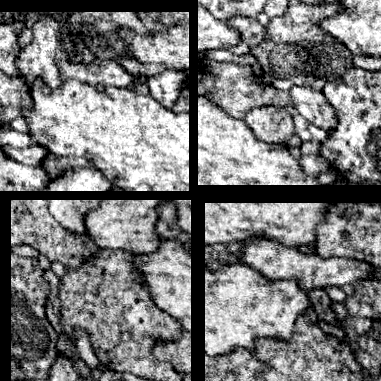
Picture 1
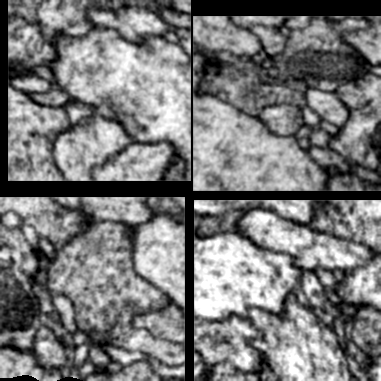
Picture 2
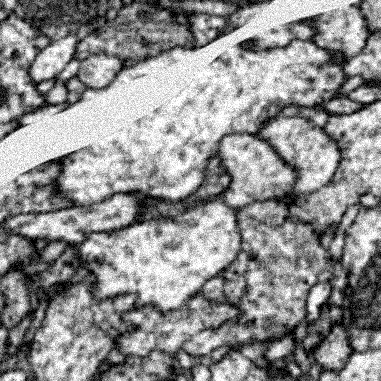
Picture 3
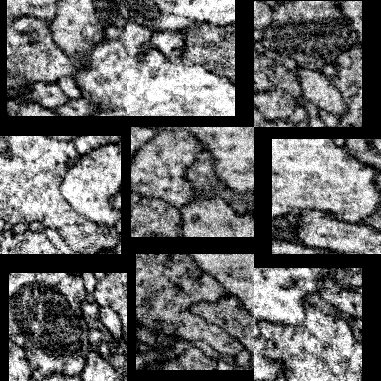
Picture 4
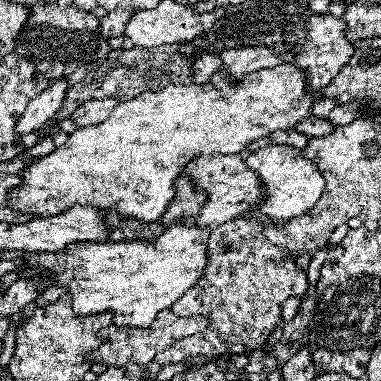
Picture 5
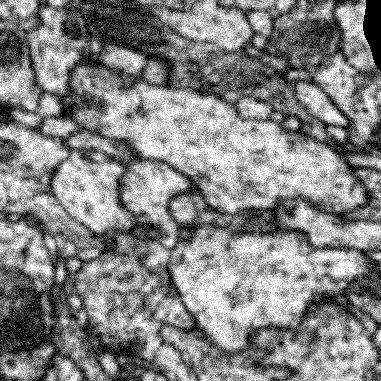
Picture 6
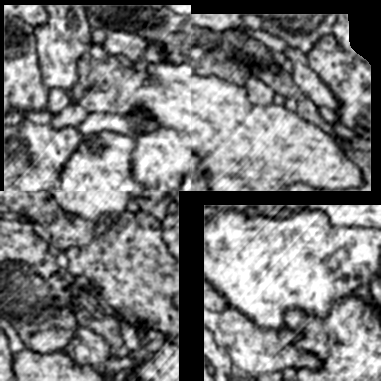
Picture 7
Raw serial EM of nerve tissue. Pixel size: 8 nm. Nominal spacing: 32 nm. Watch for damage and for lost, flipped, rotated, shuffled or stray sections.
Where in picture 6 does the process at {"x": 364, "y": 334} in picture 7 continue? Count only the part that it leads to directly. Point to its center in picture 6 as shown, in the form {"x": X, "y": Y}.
{"x": 338, "y": 359}

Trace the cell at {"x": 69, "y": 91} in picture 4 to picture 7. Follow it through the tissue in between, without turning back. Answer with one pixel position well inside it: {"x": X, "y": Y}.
{"x": 57, "y": 100}

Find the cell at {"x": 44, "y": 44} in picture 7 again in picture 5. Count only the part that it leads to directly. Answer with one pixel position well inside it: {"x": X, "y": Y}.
{"x": 318, "y": 39}

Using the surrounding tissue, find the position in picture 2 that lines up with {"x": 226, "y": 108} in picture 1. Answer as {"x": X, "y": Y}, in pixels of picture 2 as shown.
{"x": 240, "y": 107}

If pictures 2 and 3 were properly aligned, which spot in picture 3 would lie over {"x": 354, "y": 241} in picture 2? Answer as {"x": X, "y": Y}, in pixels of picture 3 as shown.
{"x": 32, "y": 213}

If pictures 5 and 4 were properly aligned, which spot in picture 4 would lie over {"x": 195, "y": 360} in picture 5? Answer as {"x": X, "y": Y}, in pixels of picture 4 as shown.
{"x": 206, "y": 346}

